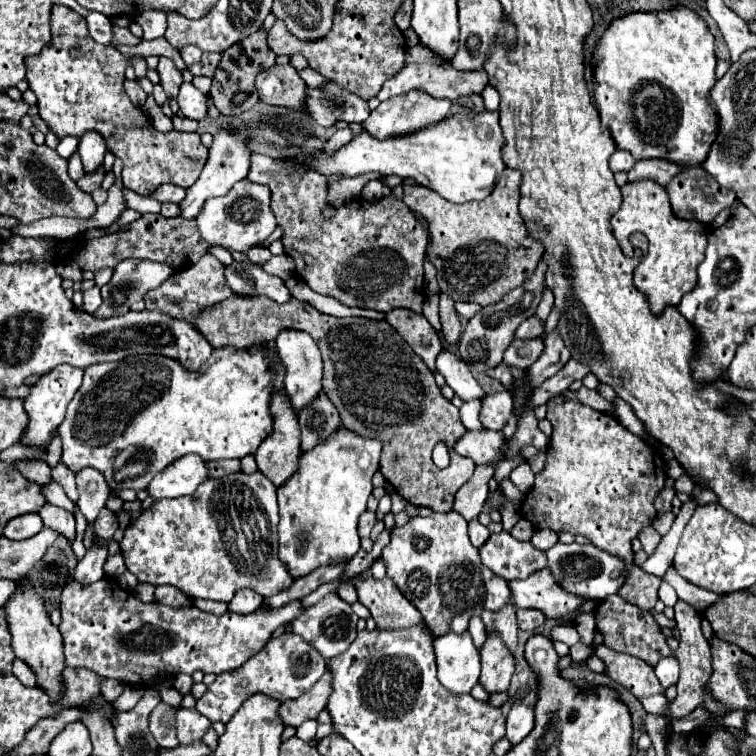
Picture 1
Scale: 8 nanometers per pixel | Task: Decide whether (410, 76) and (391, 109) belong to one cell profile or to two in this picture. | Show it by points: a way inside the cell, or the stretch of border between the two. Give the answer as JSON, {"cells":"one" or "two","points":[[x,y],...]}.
{"cells":"two","points":[[380,102],[385,102],[390,98],[394,98],[394,96],[401,96],[402,94],[418,90],[426,92],[426,94],[431,96]]}

